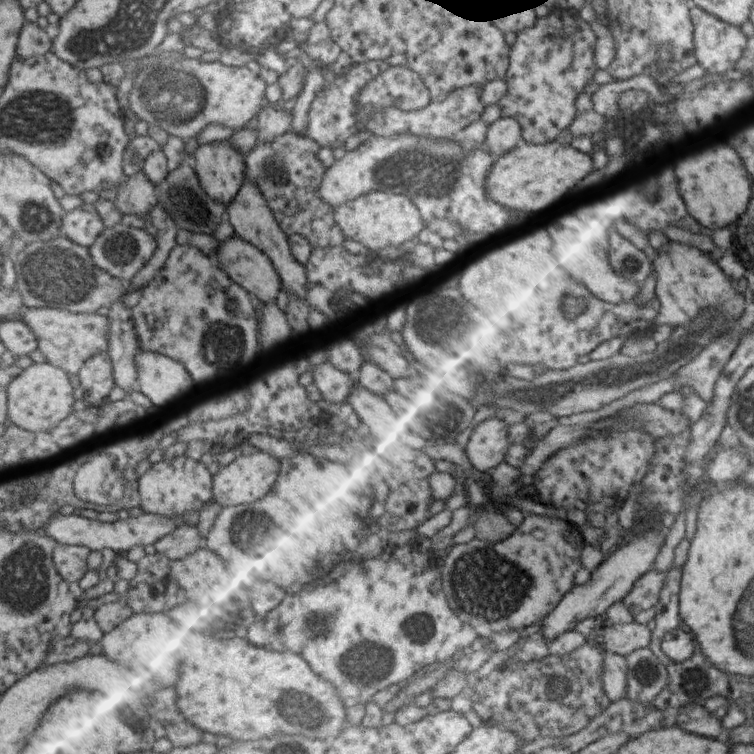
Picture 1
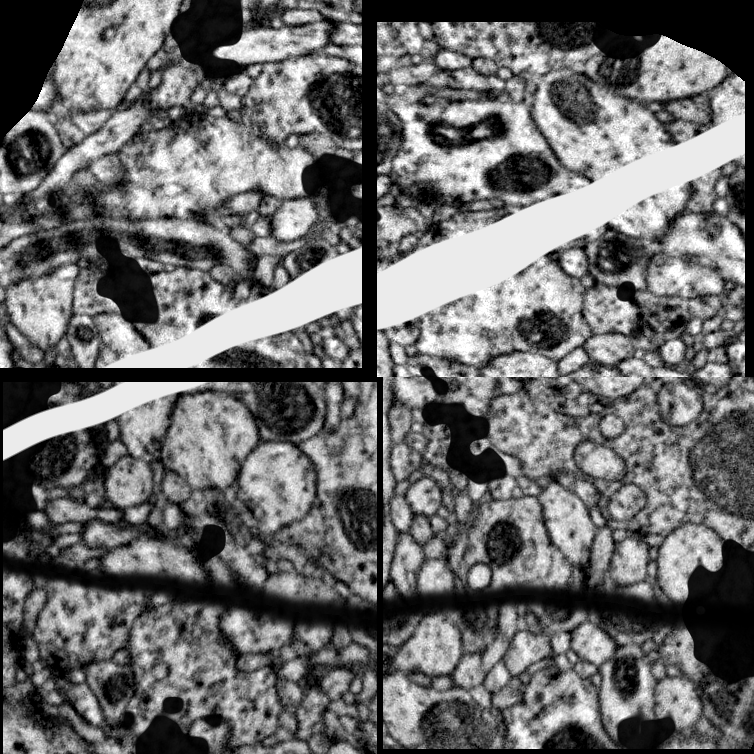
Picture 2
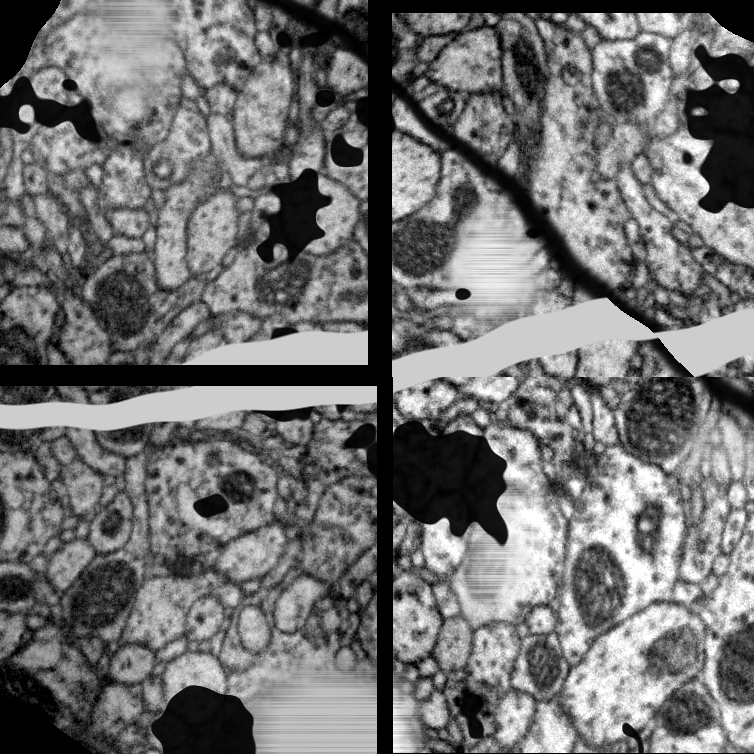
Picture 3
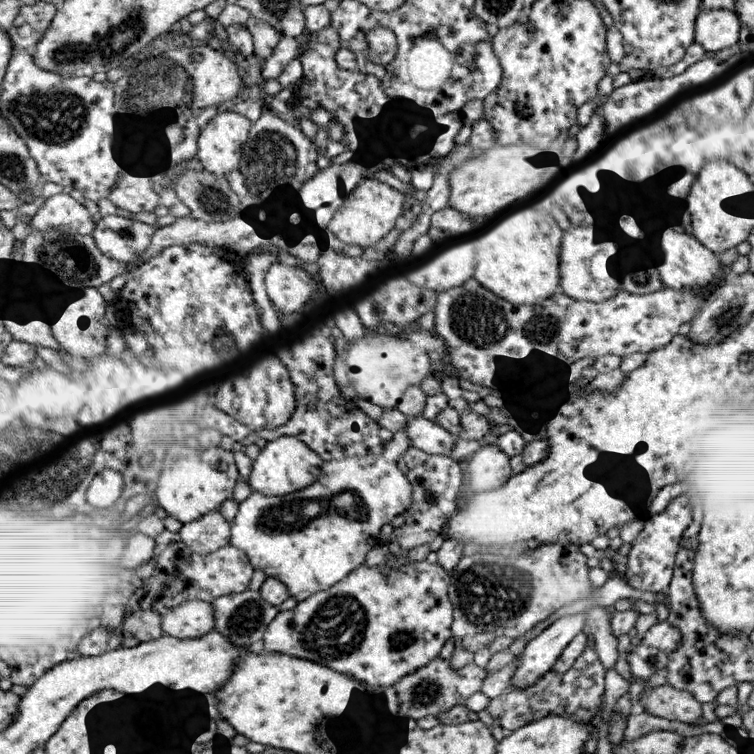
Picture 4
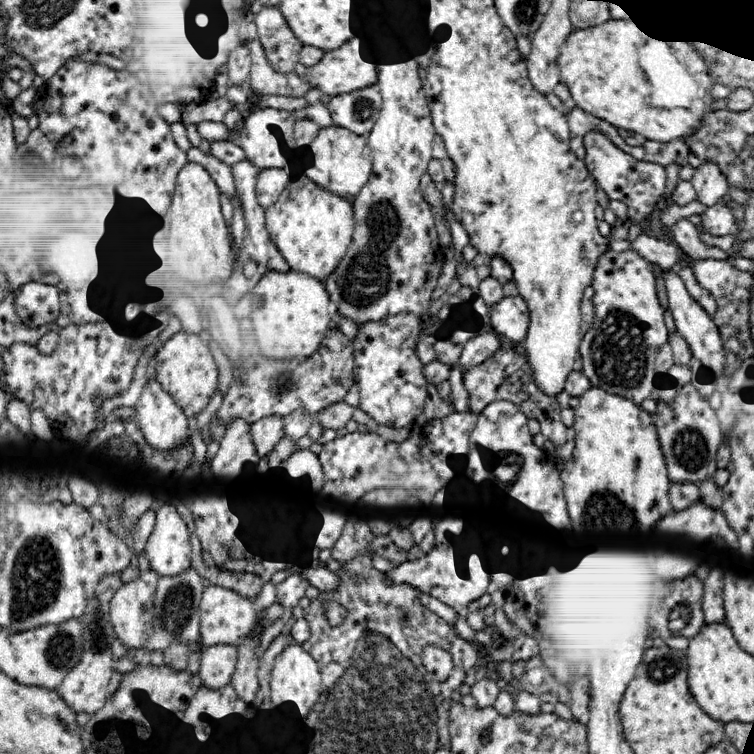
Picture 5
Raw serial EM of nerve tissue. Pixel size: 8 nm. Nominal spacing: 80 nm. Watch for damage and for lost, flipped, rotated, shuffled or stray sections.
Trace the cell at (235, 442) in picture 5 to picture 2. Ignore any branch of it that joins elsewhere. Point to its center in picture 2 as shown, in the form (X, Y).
(433, 583)

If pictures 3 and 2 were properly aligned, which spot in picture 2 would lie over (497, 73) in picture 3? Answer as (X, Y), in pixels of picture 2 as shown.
(44, 285)

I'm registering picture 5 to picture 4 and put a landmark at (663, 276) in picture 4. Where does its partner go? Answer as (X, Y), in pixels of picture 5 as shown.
(368, 86)

